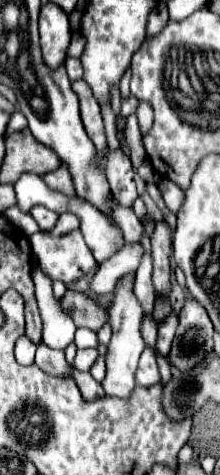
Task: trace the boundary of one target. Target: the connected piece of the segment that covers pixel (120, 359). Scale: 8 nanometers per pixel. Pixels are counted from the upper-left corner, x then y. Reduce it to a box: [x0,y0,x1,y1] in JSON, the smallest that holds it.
[102,273,144,399]

